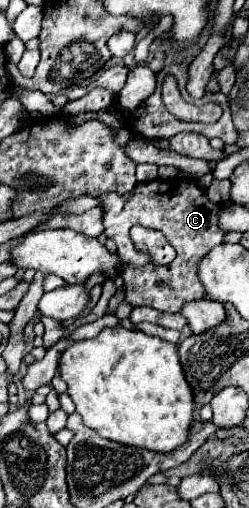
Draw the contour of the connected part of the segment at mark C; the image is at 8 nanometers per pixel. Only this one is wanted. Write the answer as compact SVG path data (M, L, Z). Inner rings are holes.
M170 178L170 180L151 180L148 182L140 182L132 193L118 195L116 193L103 193L99 198L103 204L102 224L104 224L104 234L110 236L116 246L118 246L118 254L124 256L124 262L128 264L128 268L122 272L122 280L124 280L124 292L126 292L126 302L130 306L150 306L156 308L160 312L180 312L184 304L192 302L192 300L202 300L204 298L204 286L198 280L196 274L196 264L202 258L202 254L210 252L210 248L214 248L216 244L222 244L222 236L224 232L218 228L218 204L212 204L206 198L206 192L202 190L202 186L192 180L192 178ZM134 224L142 224L146 228L154 228L164 232L164 236L168 238L168 242L176 248L176 260L170 262L168 266L154 266L150 258L136 250L132 240L130 240L130 226Z

